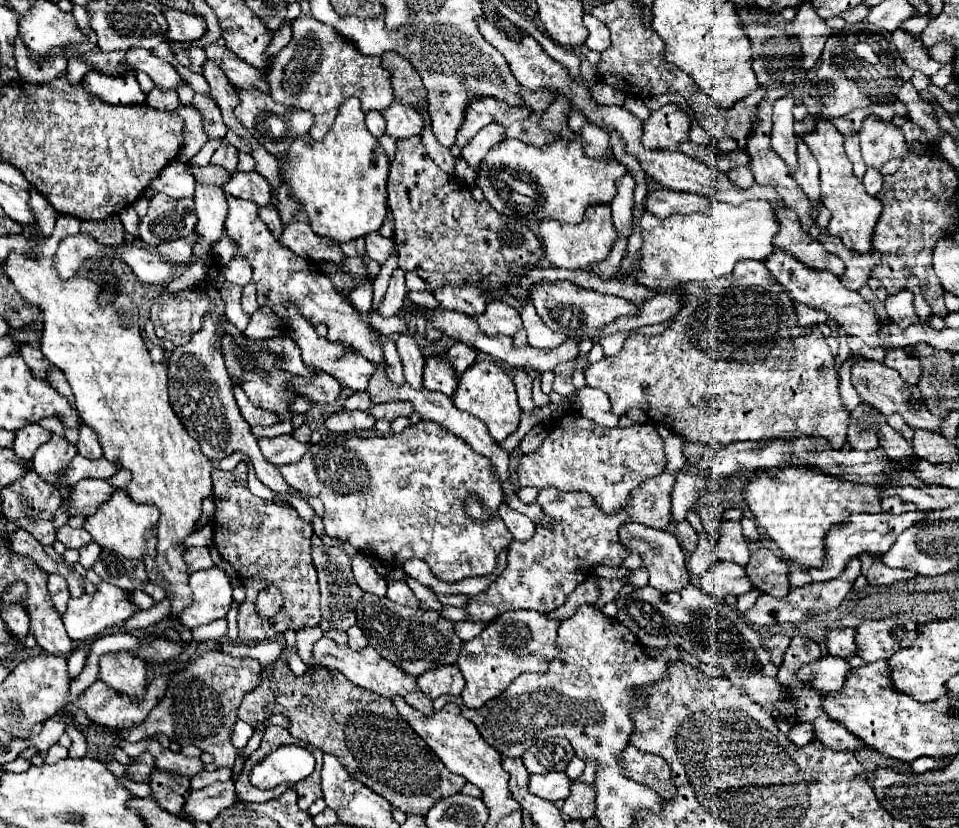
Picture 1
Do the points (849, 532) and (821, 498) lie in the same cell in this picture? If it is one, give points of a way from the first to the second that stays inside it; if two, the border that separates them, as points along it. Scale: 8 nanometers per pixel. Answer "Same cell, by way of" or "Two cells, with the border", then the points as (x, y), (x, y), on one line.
Two cells, with the border (790, 561), (797, 562), (802, 567), (820, 568), (825, 561), (825, 538), (833, 526), (848, 522), (854, 513), (876, 515), (876, 513), (883, 512)

